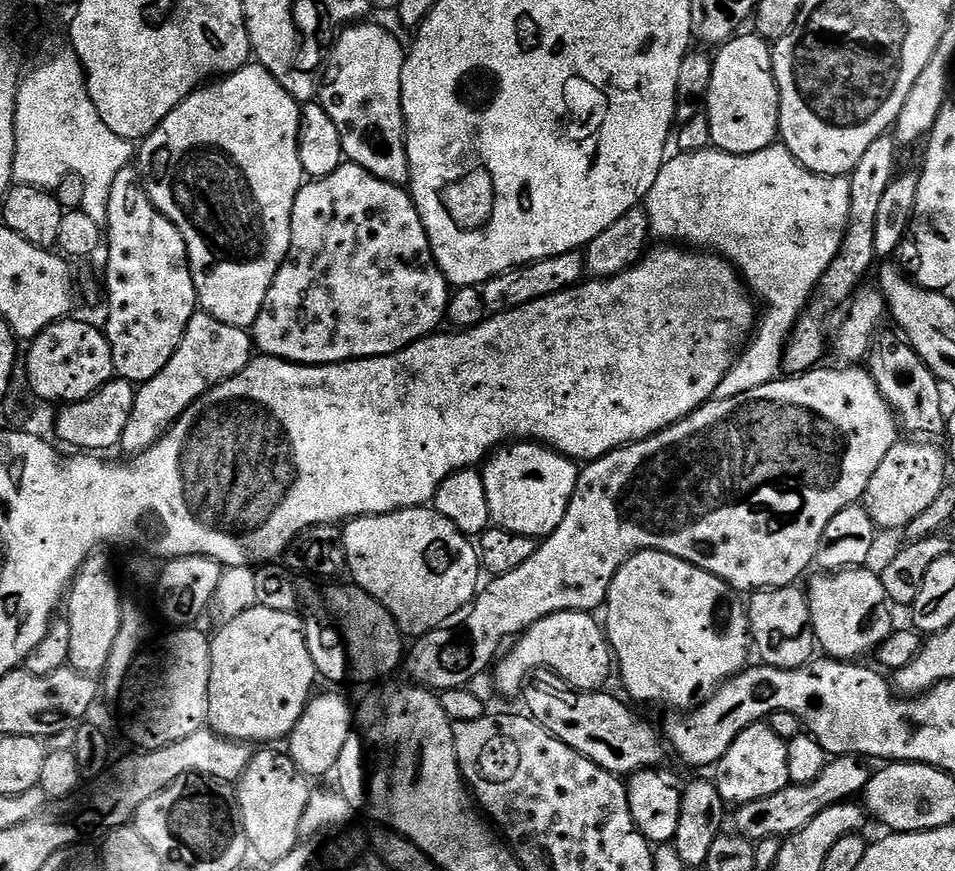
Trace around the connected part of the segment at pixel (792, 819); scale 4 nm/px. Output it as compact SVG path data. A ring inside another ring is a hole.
M837 756L829 759L828 765L814 778L814 782L794 784L789 782L778 794L770 794L770 798L758 798L754 802L746 802L731 813L730 828L733 833L753 842L762 838L775 836L787 838L802 830L802 826L812 823L814 818L822 814L822 810L835 808L837 804L851 801L851 796L859 797L864 787L870 782L873 774L865 761L859 756Z

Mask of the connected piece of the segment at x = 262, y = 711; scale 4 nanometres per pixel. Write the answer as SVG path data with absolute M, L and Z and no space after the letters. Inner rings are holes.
M257 606L217 628L216 636L214 632L211 637L207 727L228 740L245 740L253 746L268 746L271 740L283 741L294 730L298 718L302 718L314 695L312 687L318 681L308 640L304 637L303 619L294 612Z

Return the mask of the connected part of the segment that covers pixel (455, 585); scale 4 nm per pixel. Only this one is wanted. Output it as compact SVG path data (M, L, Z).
M435 507L402 508L398 512L377 516L354 516L343 525L342 539L347 571L352 572L356 579L353 580L355 587L376 599L392 615L405 637L419 638L447 625L451 616L458 615L460 611L463 613L478 595L482 569L477 545L463 536L450 518L438 514Z

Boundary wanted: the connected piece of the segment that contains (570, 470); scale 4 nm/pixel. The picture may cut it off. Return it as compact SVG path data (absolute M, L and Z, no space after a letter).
M512 442L497 447L482 468L492 524L514 534L549 536L568 513L580 474L577 461L539 442Z

